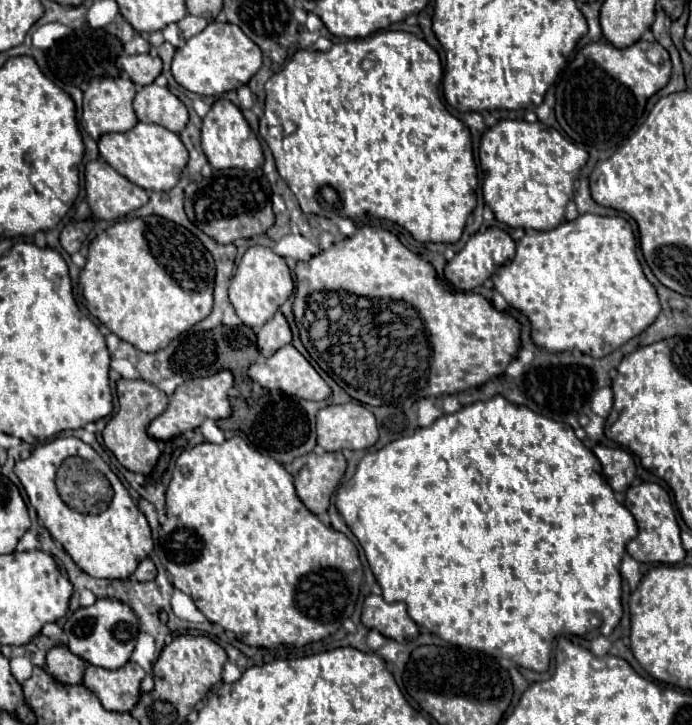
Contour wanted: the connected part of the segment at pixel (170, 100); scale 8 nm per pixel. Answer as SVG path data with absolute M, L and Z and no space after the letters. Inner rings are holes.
M156 83L138 89L134 111L138 121L162 125L174 133L180 133L188 123L186 105L170 89L158 87Z

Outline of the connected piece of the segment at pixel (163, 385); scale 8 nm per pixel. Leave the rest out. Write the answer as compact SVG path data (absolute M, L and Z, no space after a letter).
M172 371L172 377L166 377L162 381L158 381L158 385L152 385L144 379L120 379L118 381L118 401L120 401L120 411L118 415L114 415L110 419L110 423L104 429L104 443L106 447L116 455L116 459L132 473L142 473L148 475L152 473L158 457L160 457L160 447L156 443L156 439L148 437L146 429L150 425L150 421L154 417L158 417L160 413L164 413L166 405L168 405L169 397L173 394L176 387L184 382L184 378L178 373Z

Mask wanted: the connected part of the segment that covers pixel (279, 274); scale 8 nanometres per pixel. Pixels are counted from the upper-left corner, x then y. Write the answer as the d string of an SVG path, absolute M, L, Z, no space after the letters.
M254 245L244 253L240 265L236 267L228 293L236 309L236 315L244 321L244 325L262 327L266 321L272 319L272 315L280 309L280 305L288 301L288 297L294 293L294 281L286 261L280 255L276 255L268 247Z

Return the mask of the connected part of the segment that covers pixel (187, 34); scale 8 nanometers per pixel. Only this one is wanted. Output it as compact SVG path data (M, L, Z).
M186 15L182 21L178 21L178 27L182 31L182 39L190 39L196 33L200 33L204 27L208 25L208 21L204 17L194 17L194 15Z

